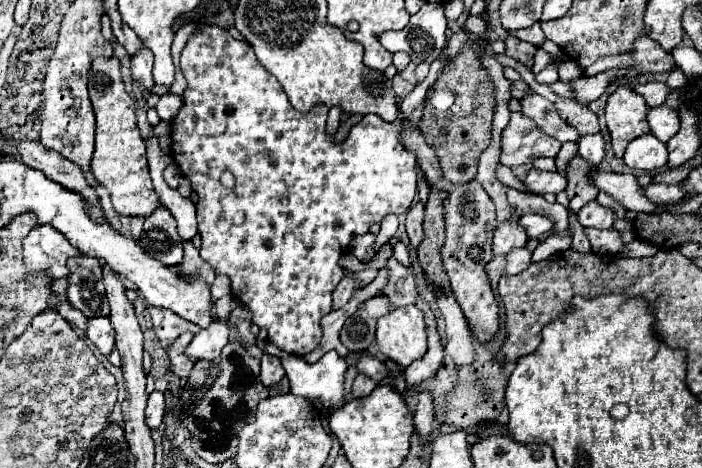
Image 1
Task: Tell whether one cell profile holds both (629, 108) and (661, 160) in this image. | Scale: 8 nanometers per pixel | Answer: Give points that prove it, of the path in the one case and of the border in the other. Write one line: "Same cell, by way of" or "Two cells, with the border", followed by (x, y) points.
Two cells, with the border (622, 158), (625, 155), (627, 146), (632, 141), (635, 141), (635, 138), (639, 138), (639, 136), (644, 136), (645, 134), (650, 133)

